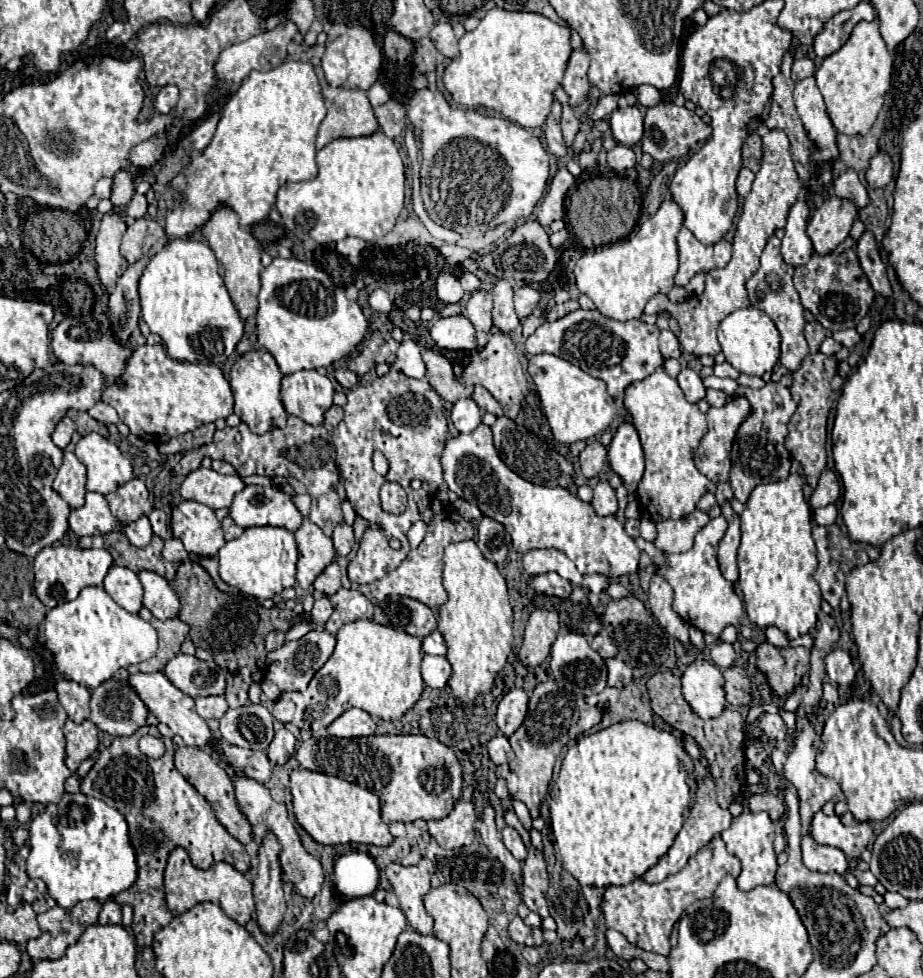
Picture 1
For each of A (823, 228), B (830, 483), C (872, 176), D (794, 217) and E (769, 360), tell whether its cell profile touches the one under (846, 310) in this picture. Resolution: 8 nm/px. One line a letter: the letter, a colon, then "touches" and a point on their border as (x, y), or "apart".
A: touches (823, 254)
B: apart
C: apart
D: touches (805, 262)
E: apart

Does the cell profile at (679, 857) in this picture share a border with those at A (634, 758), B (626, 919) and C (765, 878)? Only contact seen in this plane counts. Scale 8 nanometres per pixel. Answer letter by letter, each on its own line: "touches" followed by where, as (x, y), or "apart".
A: touches (675, 837)
B: touches (682, 868)
C: touches (727, 827)

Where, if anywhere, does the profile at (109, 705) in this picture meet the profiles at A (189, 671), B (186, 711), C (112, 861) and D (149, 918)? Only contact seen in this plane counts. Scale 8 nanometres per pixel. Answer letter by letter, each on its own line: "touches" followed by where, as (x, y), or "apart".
A: apart
B: touches (135, 694)
C: apart
D: touches (129, 735)

